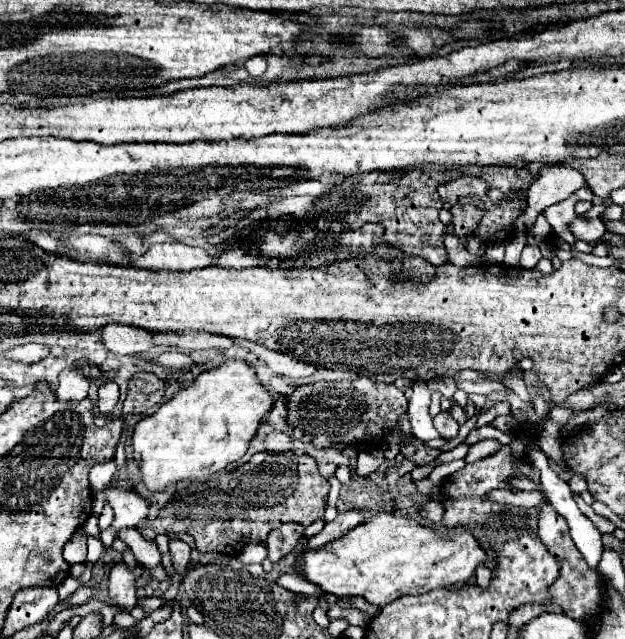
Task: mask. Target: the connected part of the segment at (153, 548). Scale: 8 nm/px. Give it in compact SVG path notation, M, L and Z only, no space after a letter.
M123 528L117 532L117 538L123 540L135 554L137 560L141 560L141 554L157 554L159 556L159 550L157 550L157 544L155 542L147 542L135 528Z

